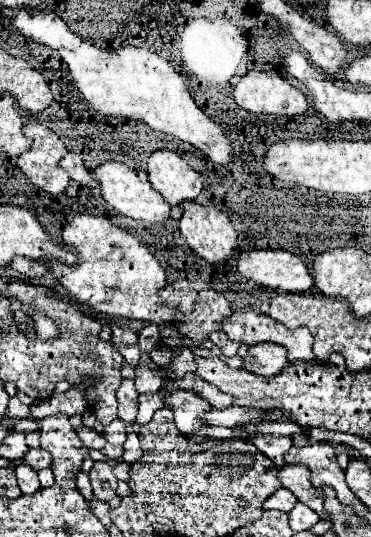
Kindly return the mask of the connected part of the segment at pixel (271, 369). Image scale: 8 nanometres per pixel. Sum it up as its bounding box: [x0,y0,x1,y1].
[244,344,288,376]

